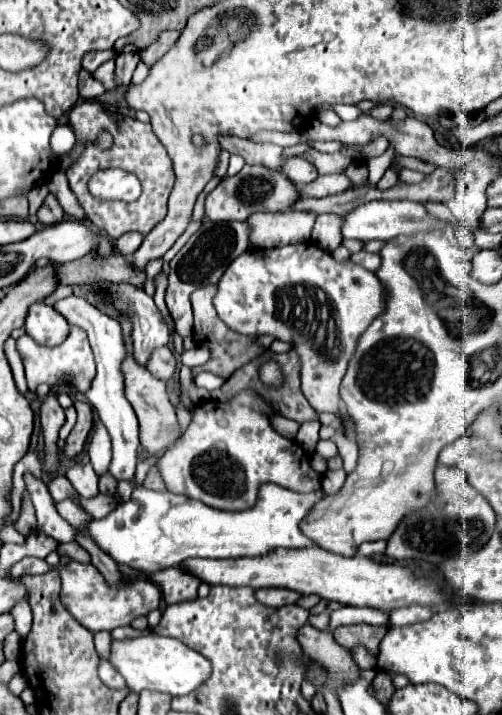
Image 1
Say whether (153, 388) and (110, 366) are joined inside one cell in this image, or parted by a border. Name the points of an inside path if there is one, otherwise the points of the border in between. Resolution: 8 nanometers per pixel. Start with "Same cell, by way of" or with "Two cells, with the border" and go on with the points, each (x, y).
Two cells, with the border (123, 329), (125, 347), (127, 347), (127, 358), (123, 361), (123, 365), (121, 365), (124, 373), (125, 395), (136, 413), (139, 425)

